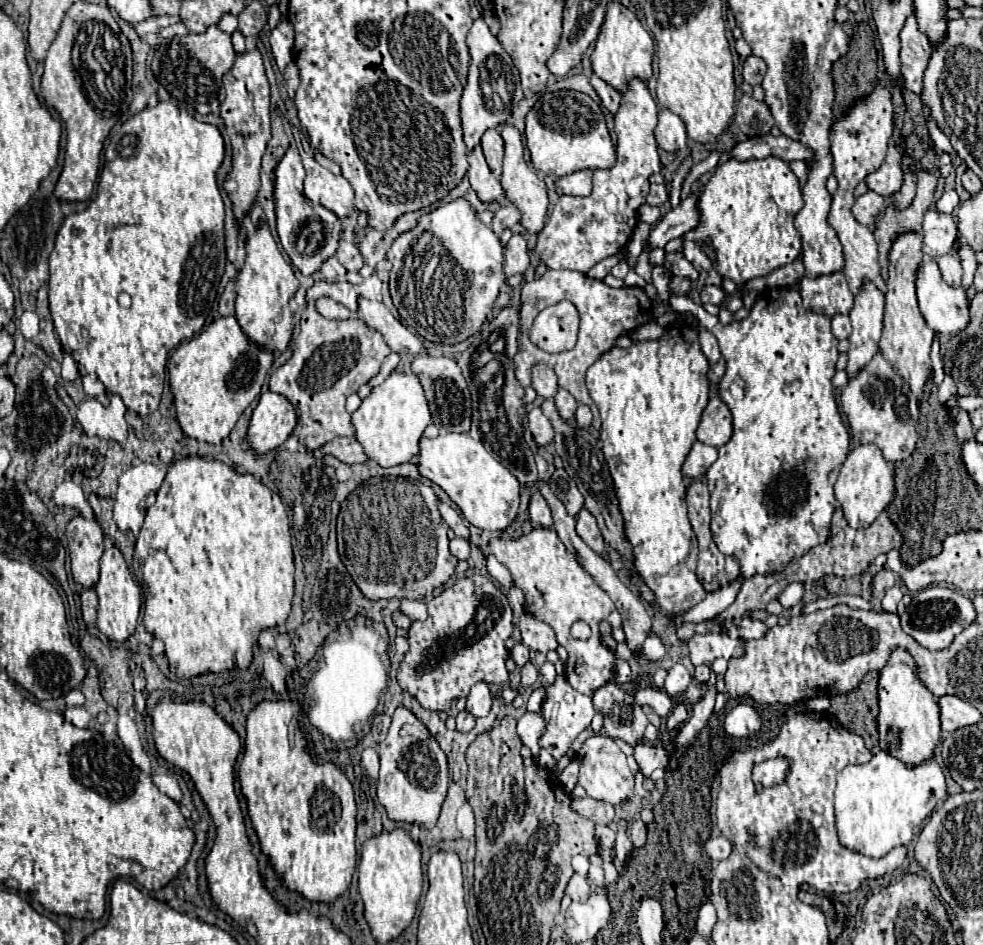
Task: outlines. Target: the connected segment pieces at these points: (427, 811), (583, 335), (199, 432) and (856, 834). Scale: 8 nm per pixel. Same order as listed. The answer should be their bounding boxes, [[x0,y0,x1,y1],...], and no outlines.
[[376,706,448,828],[514,270,652,430],[168,316,272,444],[836,750,946,858]]

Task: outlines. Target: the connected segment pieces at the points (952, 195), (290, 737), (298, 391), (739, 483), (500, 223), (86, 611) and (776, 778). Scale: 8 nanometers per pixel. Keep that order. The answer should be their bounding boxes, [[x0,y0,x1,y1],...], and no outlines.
[[936,190,960,212],[238,700,357,902],[270,282,392,450],[666,284,850,626],[492,202,522,234],[80,588,98,626],[752,758,788,786]]

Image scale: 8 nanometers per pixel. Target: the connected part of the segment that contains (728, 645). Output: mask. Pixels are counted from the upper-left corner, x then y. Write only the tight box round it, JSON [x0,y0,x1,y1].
[686,634,744,666]

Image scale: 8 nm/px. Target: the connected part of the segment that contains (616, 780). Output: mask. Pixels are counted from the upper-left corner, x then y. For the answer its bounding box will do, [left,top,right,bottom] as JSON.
[578,736,634,806]

